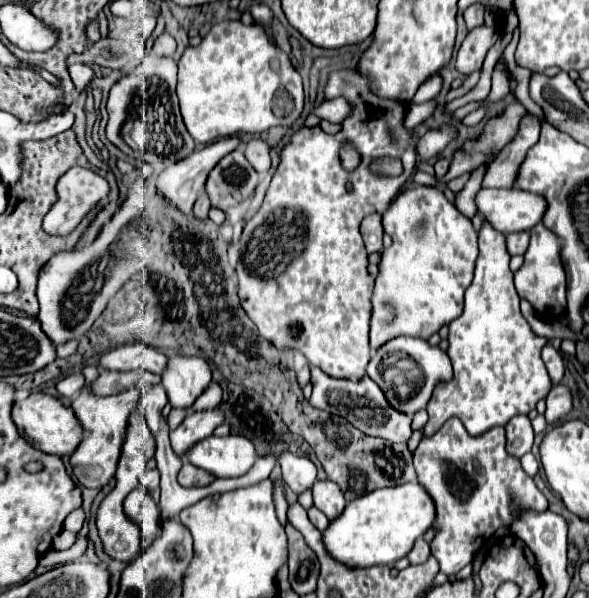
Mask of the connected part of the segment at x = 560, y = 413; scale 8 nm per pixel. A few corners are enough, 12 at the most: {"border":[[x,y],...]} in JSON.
{"border":[[563,384],[547,394],[547,424],[573,410],[571,390]]}

